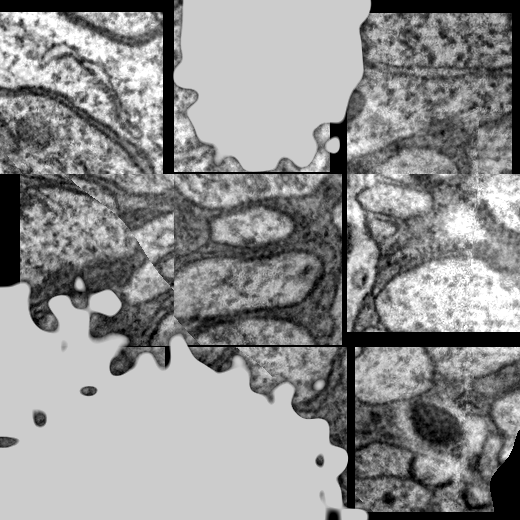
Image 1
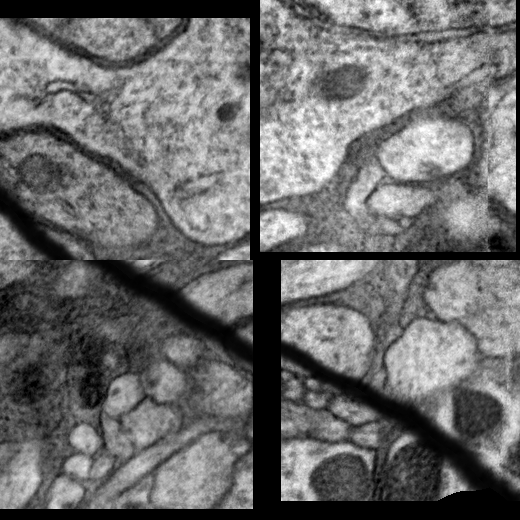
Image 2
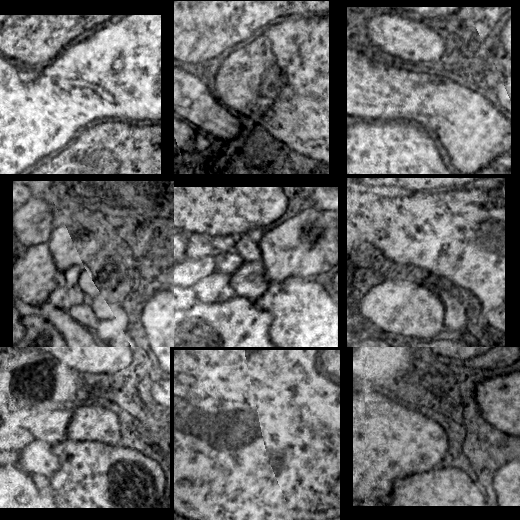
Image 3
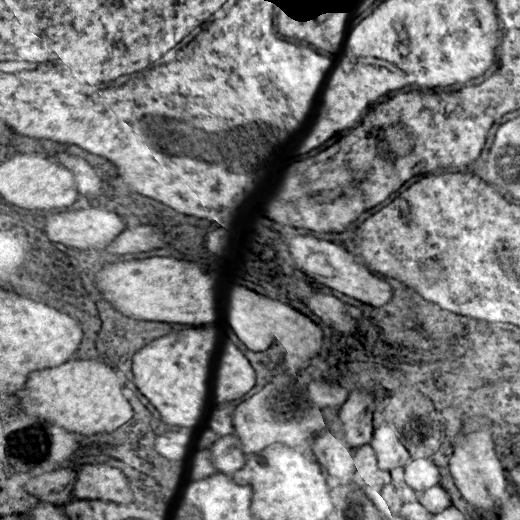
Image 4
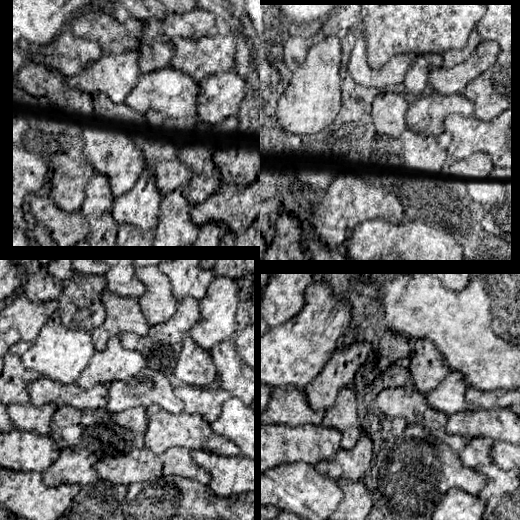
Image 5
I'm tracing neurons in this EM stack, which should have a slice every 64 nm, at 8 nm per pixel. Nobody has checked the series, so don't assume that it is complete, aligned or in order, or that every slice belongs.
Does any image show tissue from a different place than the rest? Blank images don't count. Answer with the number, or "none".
5

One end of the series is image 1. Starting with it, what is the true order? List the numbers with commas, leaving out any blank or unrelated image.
1, 2, 3, 4

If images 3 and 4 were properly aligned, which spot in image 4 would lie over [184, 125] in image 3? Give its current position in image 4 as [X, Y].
[329, 295]

